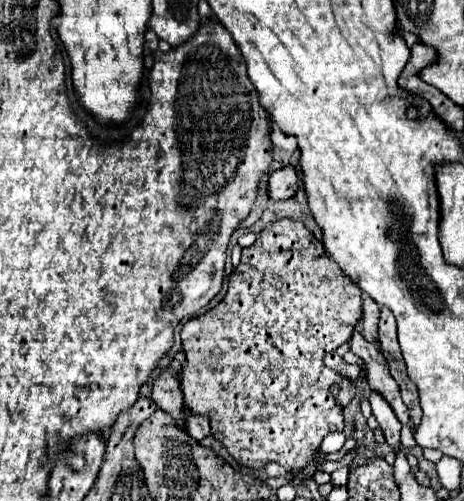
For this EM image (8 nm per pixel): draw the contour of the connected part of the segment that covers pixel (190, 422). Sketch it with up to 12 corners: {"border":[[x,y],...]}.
{"border":[[187,414],[187,434],[197,442],[211,436],[207,416]]}

